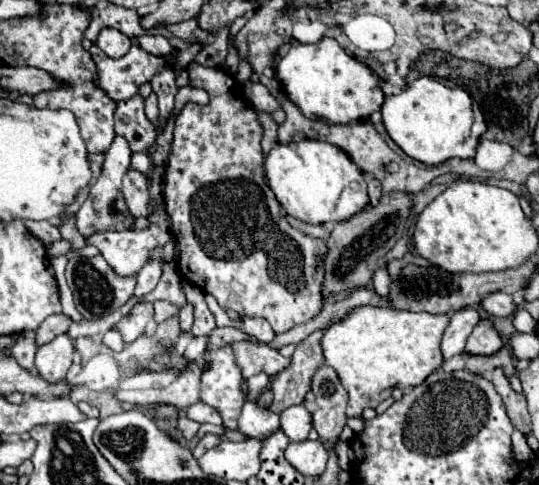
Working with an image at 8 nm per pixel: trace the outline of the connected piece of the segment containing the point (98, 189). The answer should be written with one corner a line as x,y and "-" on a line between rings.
116,136
112,146
106,150
106,160
104,160
104,170
102,176
92,184
88,192
88,200
82,204
80,212
76,214
76,228
84,238
90,238
92,234
104,232
104,230
134,230
136,218
128,214
128,206
122,194
122,178
130,168
130,146
122,136

